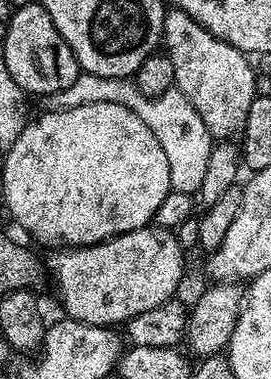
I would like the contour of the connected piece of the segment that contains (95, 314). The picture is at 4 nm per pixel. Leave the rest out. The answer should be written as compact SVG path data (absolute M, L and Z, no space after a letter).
M145 227L112 237L109 241L100 241L96 245L61 248L46 261L46 269L52 272L56 280L56 289L64 304L63 312L69 318L86 324L116 327L119 321L120 324L127 323L134 315L142 315L142 311L150 311L150 307L158 307L158 303L166 303L177 296L185 280L184 256L186 250L173 230Z

